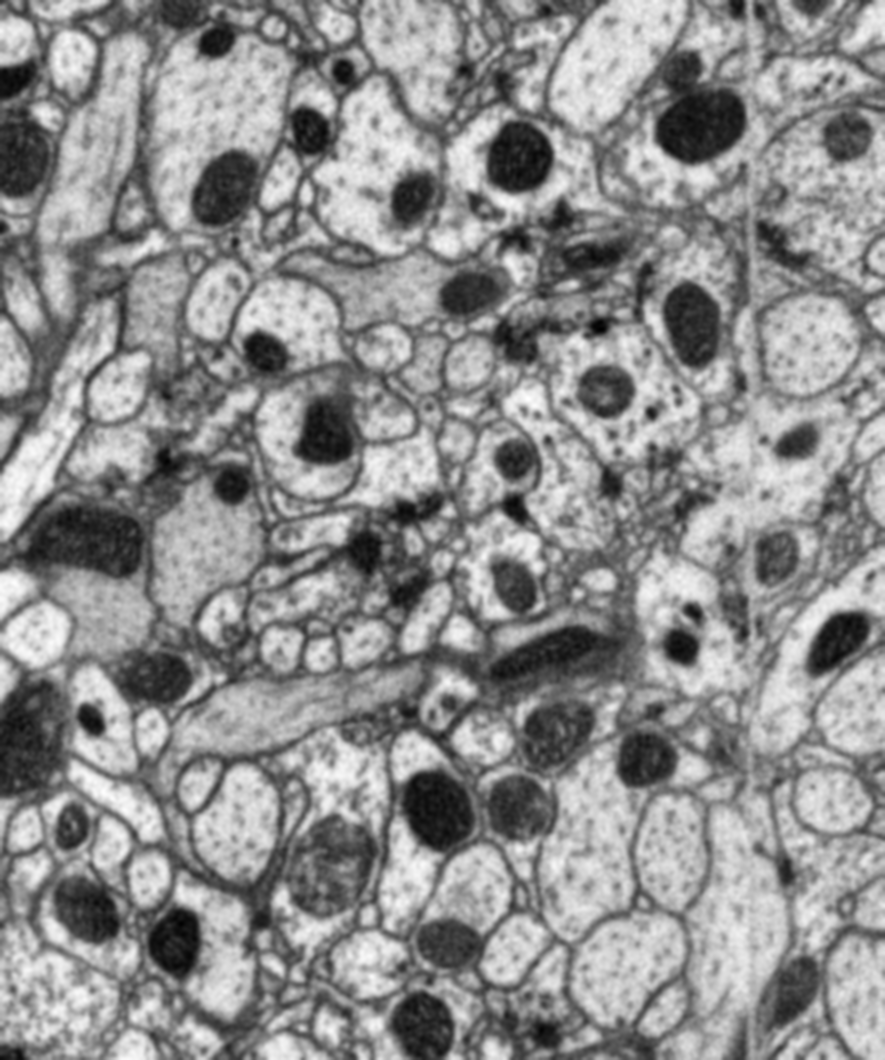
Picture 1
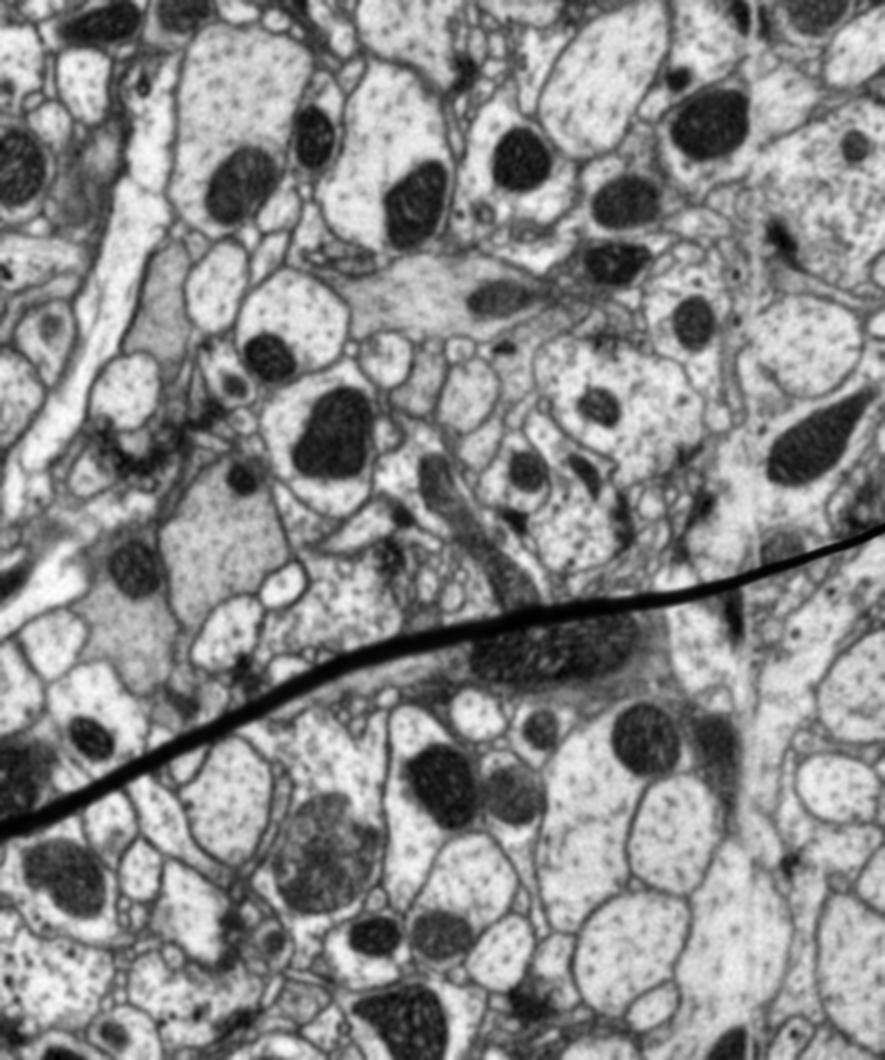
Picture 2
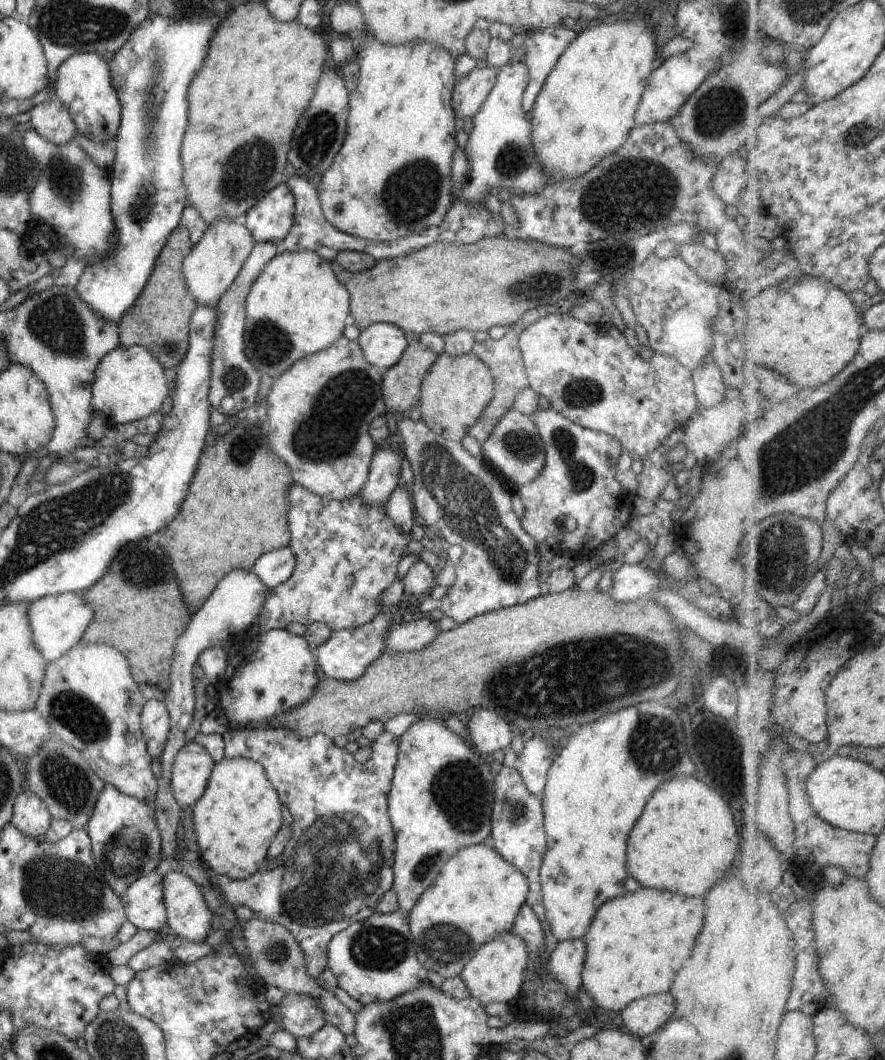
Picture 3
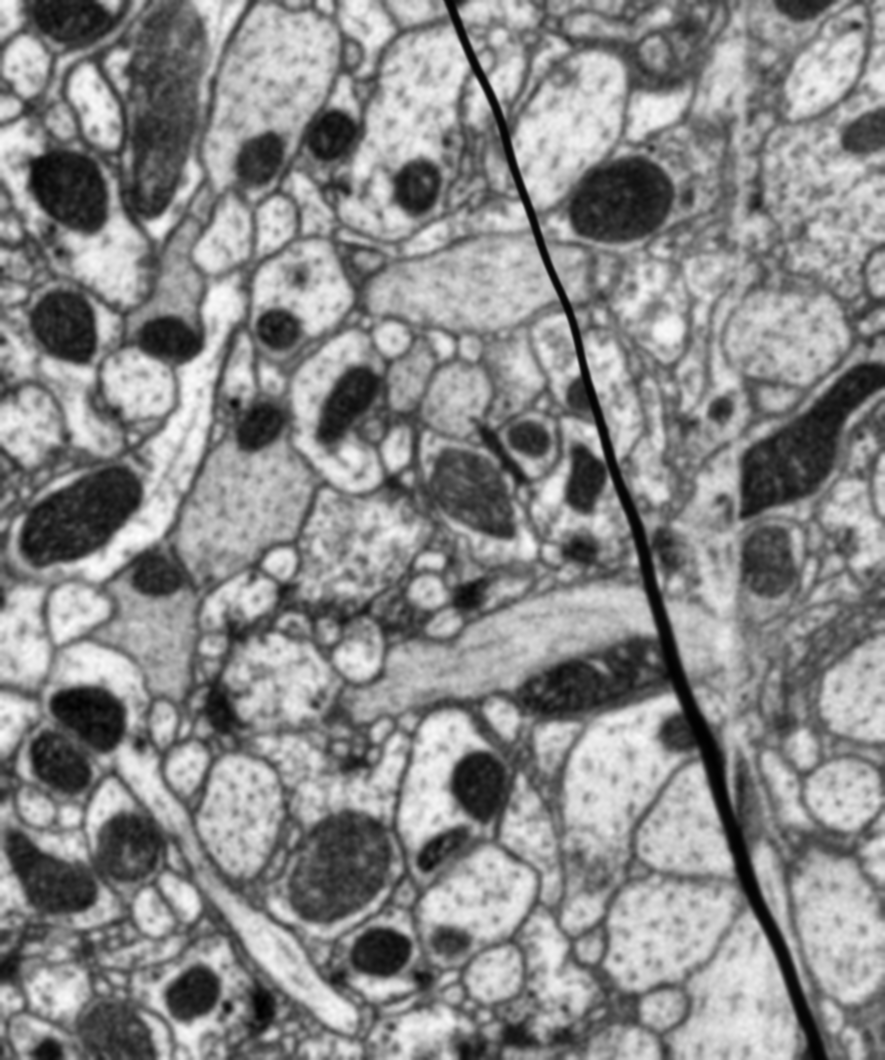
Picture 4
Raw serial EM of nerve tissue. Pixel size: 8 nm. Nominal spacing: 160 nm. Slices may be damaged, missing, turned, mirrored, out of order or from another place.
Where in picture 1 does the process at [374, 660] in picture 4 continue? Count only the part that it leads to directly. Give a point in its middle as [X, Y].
[320, 654]

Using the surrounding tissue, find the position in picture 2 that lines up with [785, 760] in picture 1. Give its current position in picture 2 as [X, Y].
[782, 750]

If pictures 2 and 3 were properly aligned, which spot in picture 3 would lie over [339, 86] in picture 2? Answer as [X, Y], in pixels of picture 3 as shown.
[337, 81]

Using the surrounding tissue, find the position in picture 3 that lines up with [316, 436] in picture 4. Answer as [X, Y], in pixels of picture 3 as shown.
[309, 438]

